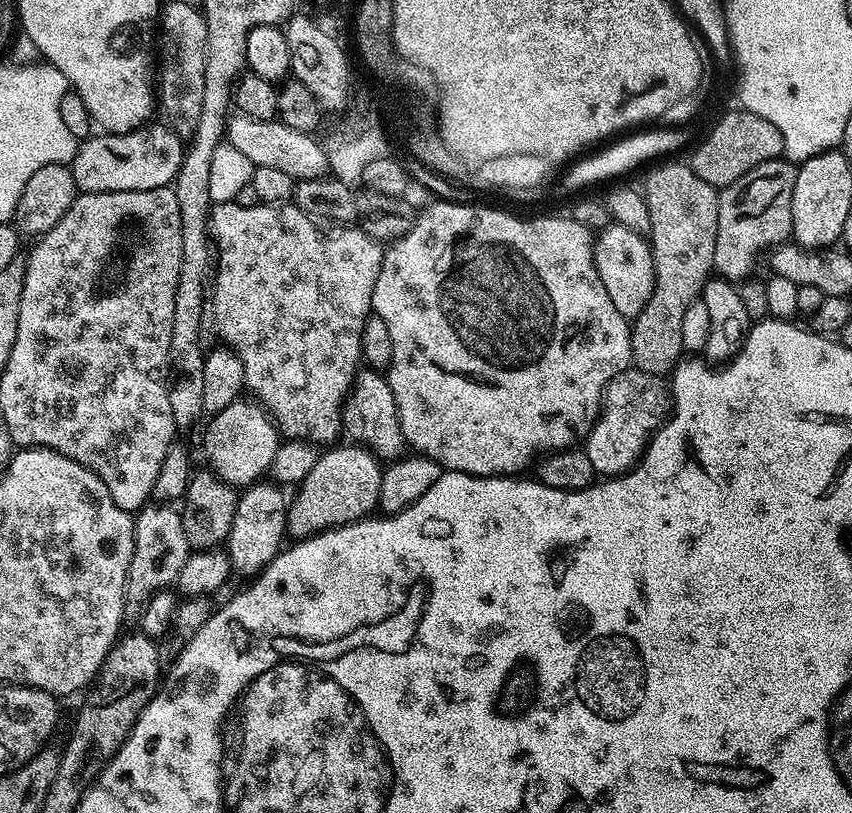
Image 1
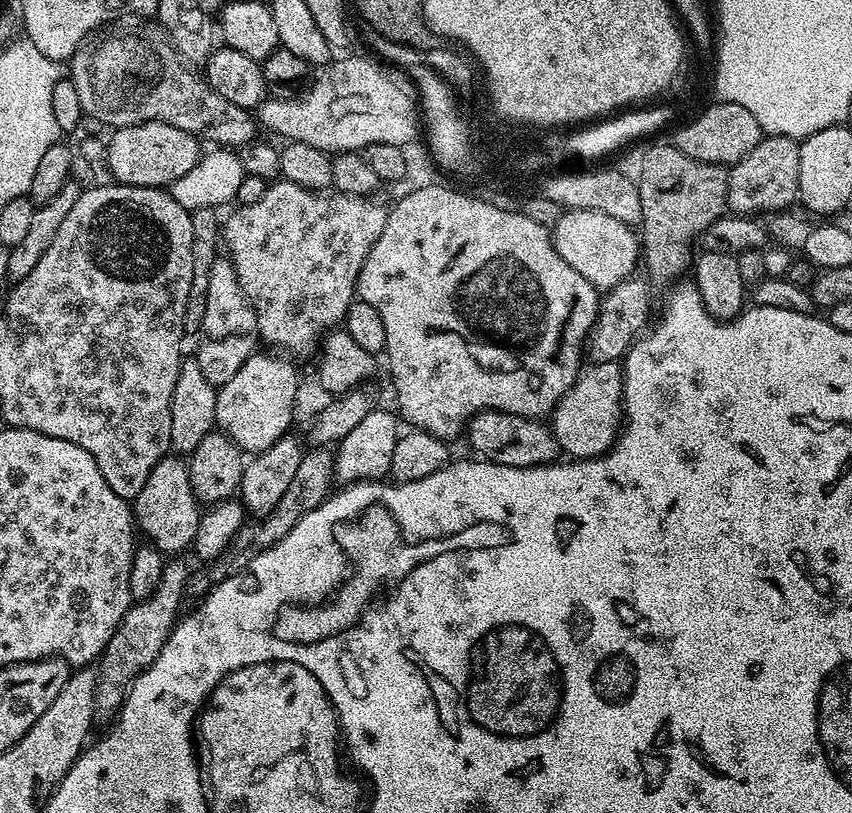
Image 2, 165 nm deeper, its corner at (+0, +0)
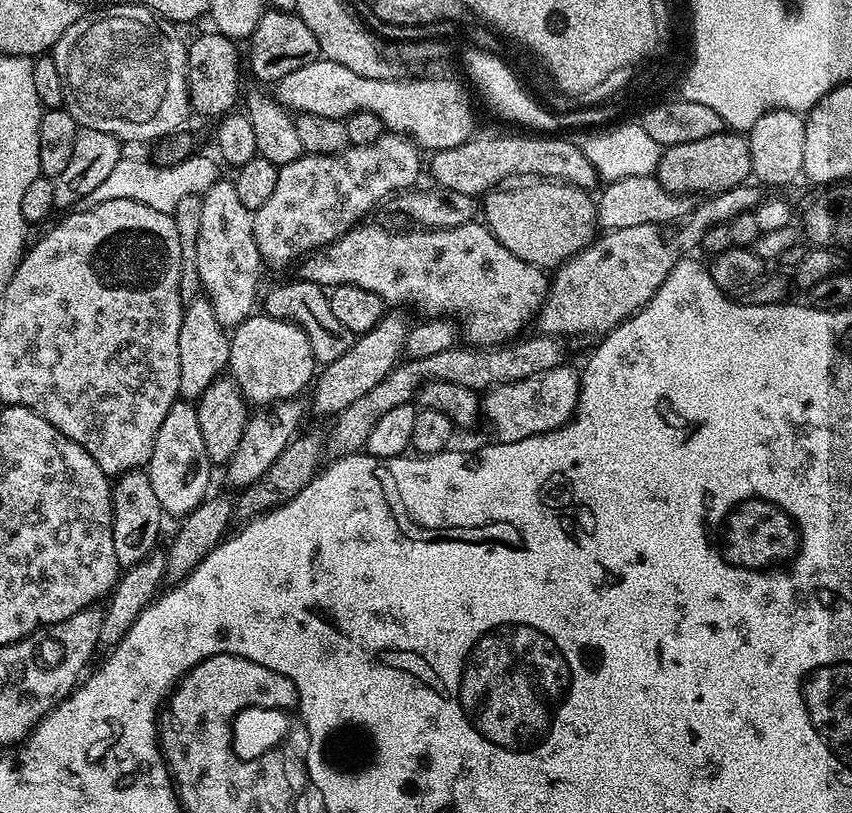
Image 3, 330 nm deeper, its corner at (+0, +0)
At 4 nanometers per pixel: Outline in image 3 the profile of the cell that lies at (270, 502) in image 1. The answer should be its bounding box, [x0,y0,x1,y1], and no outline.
[310,311,410,417]

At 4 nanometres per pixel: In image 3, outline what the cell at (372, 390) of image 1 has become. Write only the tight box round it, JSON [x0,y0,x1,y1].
[262,278,354,365]

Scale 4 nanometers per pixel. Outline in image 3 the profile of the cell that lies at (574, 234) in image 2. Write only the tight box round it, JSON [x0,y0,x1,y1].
[482,178,596,270]

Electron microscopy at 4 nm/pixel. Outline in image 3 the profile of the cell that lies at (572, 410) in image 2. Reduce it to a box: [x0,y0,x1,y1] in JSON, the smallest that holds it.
[482,366,580,444]

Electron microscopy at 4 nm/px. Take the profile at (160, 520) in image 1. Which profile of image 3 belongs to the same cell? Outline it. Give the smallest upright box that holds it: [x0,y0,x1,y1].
[146,398,214,517]

